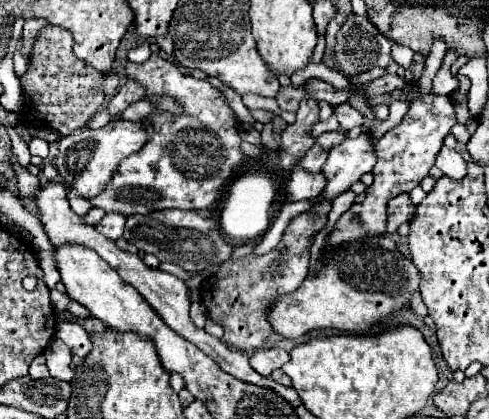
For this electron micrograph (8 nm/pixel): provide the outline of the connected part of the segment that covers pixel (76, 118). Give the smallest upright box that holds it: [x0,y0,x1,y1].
[19,26,105,136]

